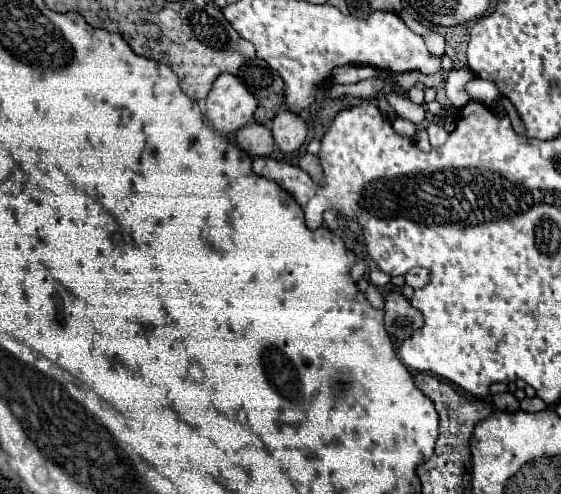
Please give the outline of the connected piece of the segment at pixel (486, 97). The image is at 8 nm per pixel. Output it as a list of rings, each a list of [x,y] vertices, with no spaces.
[[[473,77],[465,85],[465,91],[473,101],[481,101],[485,105],[491,105],[495,99],[499,99],[497,87],[491,81],[483,81],[483,79],[477,79],[477,77]]]

